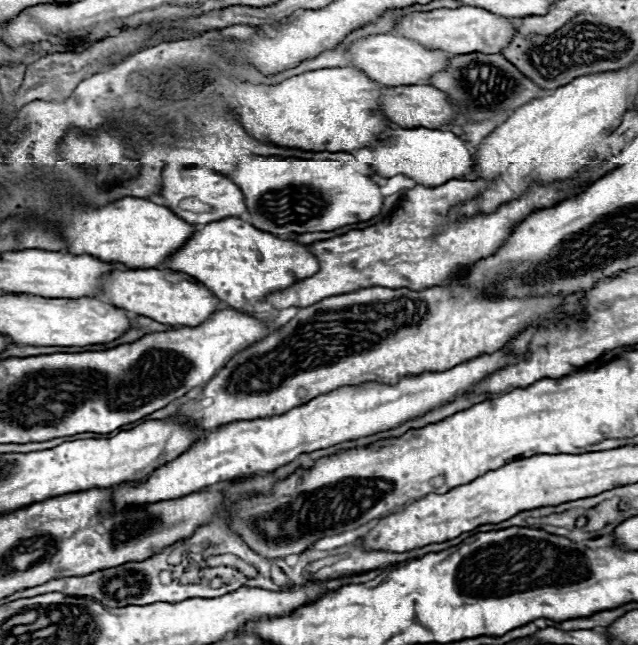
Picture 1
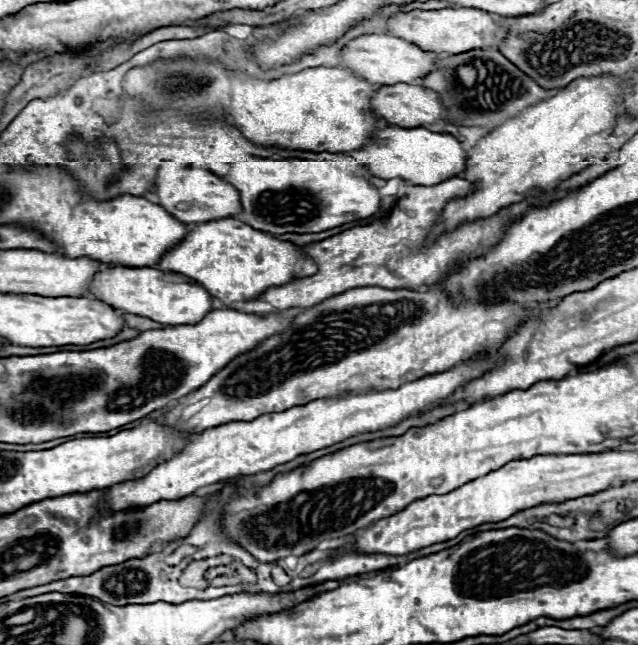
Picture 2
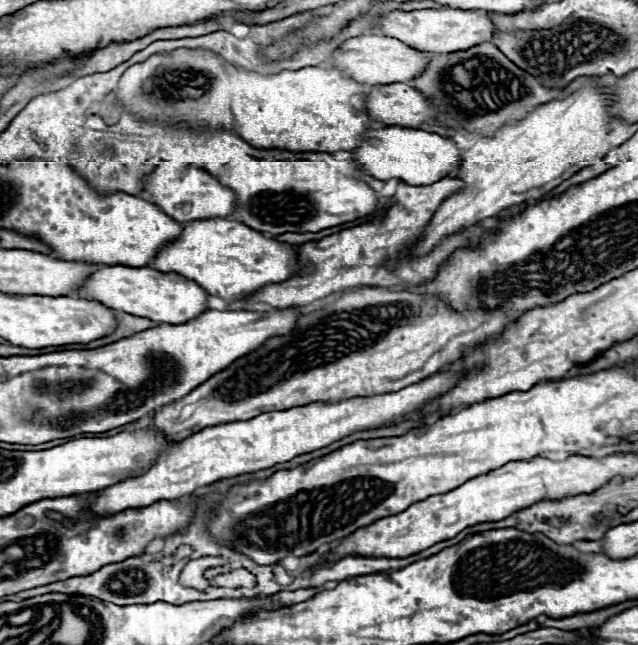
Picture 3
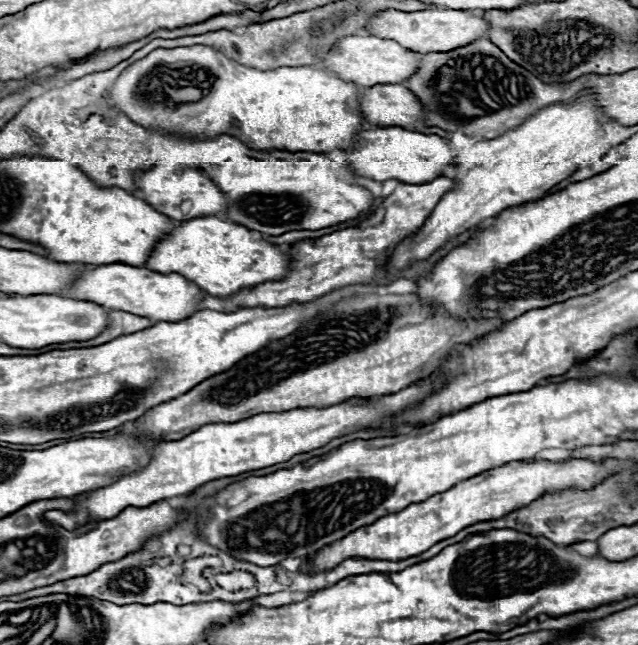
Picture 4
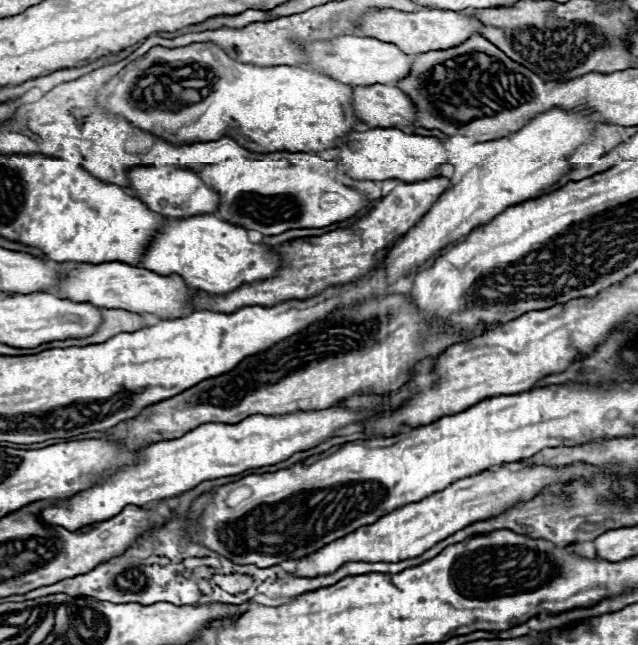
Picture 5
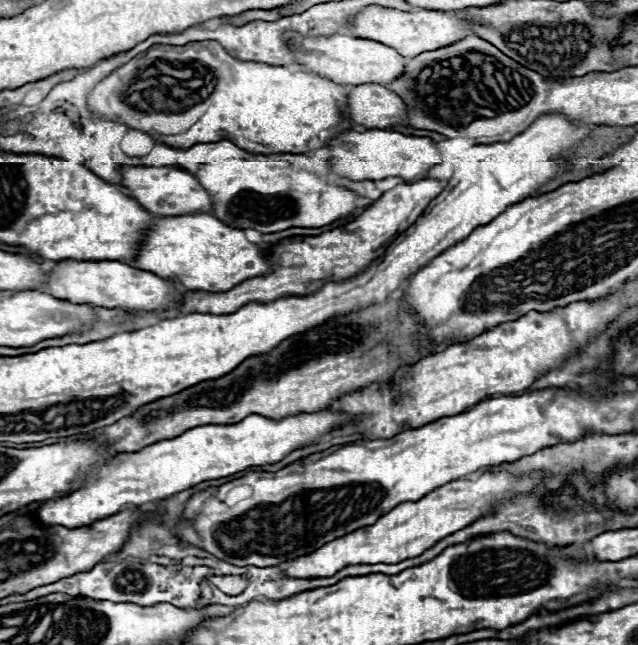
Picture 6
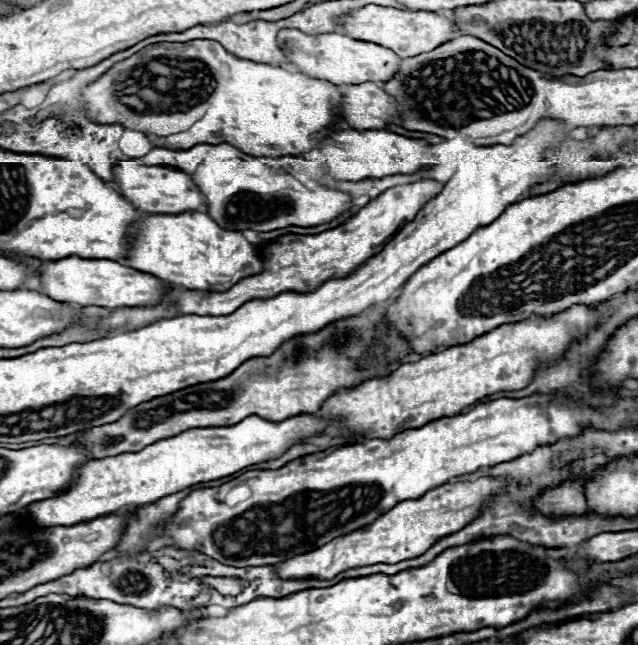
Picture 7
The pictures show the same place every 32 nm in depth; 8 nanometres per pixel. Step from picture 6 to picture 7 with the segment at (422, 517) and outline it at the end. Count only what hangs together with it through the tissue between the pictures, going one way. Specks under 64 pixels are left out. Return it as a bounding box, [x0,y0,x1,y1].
[276,478,506,580]

